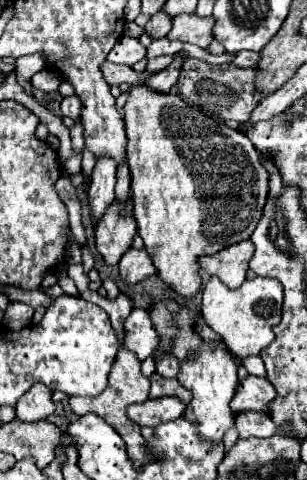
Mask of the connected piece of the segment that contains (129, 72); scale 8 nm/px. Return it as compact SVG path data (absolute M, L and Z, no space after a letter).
M104 62L102 64L102 72L104 72L104 78L108 84L138 84L138 82L144 82L150 74L144 72L136 72L132 66L126 66L126 64L112 64L112 62Z

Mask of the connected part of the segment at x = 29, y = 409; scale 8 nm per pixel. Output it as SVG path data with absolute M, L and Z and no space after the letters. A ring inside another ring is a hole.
M44 384L32 386L16 404L16 416L24 422L46 420L54 414L56 406L52 402L52 390Z

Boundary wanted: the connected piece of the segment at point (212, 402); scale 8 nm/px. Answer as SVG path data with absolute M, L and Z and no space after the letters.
M206 342L198 352L190 356L186 364L180 366L178 382L192 392L192 400L186 406L184 418L188 418L196 426L202 440L218 444L222 442L224 432L234 426L234 412L230 410L230 400L234 398L238 388L236 370L238 366L234 364L232 354L226 350L226 346L216 346L212 342Z

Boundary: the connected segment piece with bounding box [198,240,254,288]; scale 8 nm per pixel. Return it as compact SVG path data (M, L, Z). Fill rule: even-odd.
M244 240L236 246L228 246L212 256L200 256L198 264L210 276L218 276L228 288L238 288L246 280L248 262L254 254L254 244Z

